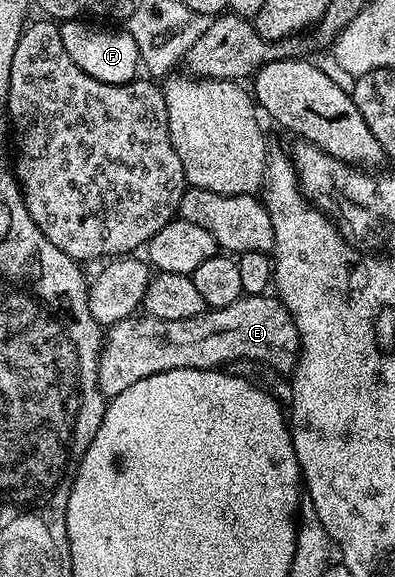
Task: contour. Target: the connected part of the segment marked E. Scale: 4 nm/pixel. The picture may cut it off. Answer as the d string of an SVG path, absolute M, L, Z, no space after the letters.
M243 294L236 302L232 302L232 306L212 308L196 318L157 320L145 314L135 314L105 329L102 356L98 359L98 389L102 391L103 396L109 398L120 394L120 390L128 390L128 386L140 382L140 378L148 378L152 374L181 368L221 369L223 366L230 366L233 360L259 360L275 373L290 374L298 363L299 351L298 331L294 319L274 294Z

